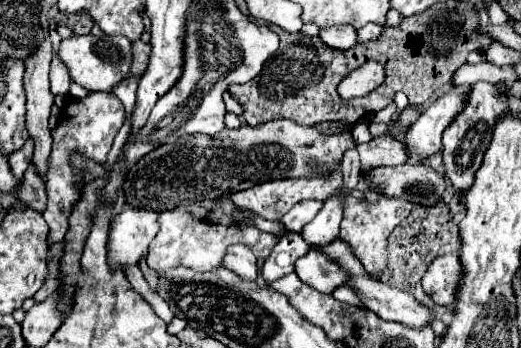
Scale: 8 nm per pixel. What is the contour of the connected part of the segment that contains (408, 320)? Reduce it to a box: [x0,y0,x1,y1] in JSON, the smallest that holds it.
[323,241,435,329]

